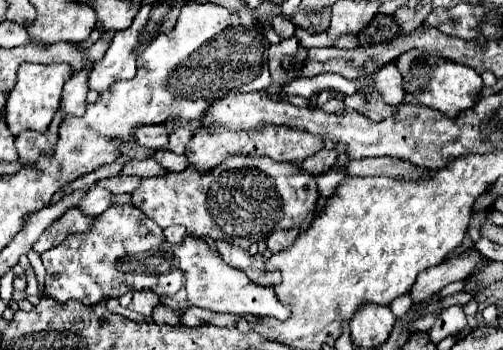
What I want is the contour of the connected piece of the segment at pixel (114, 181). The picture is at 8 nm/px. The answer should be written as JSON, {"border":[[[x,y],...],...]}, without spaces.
{"border":[[[112,176],[106,180],[98,180],[96,184],[104,190],[110,190],[112,194],[130,194],[134,188],[138,188],[140,178],[138,176]]]}

